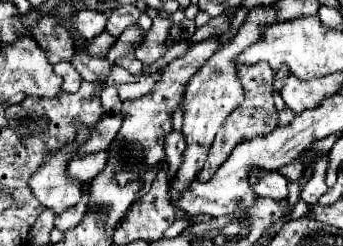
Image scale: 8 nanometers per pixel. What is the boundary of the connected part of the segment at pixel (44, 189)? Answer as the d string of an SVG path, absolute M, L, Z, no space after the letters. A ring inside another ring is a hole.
M79 128L75 144L67 144L57 152L49 152L47 164L43 164L39 172L29 180L35 198L53 214L61 214L81 200L81 184L77 180L69 180L65 170L75 154L77 142L87 140L87 136L89 128Z

